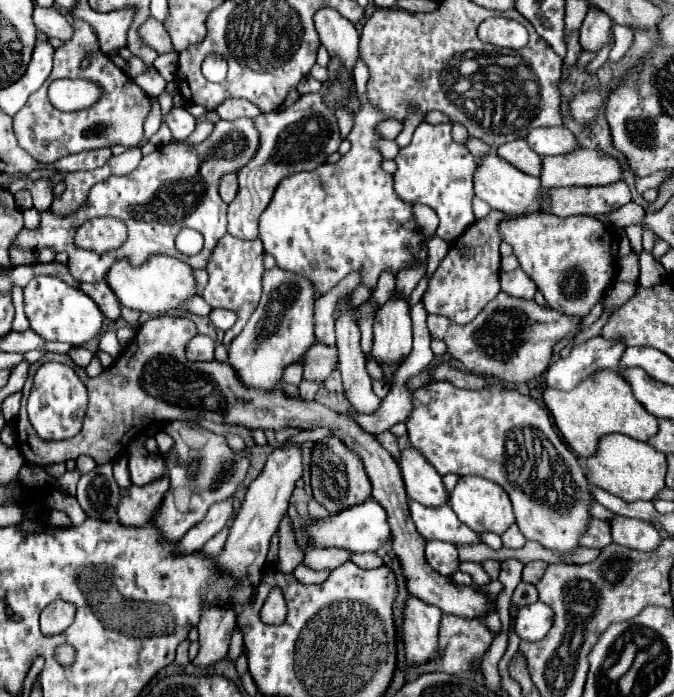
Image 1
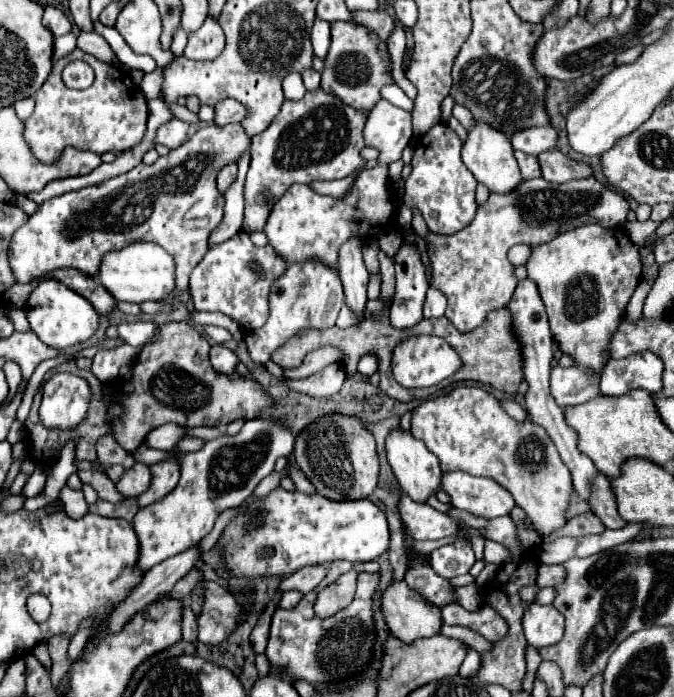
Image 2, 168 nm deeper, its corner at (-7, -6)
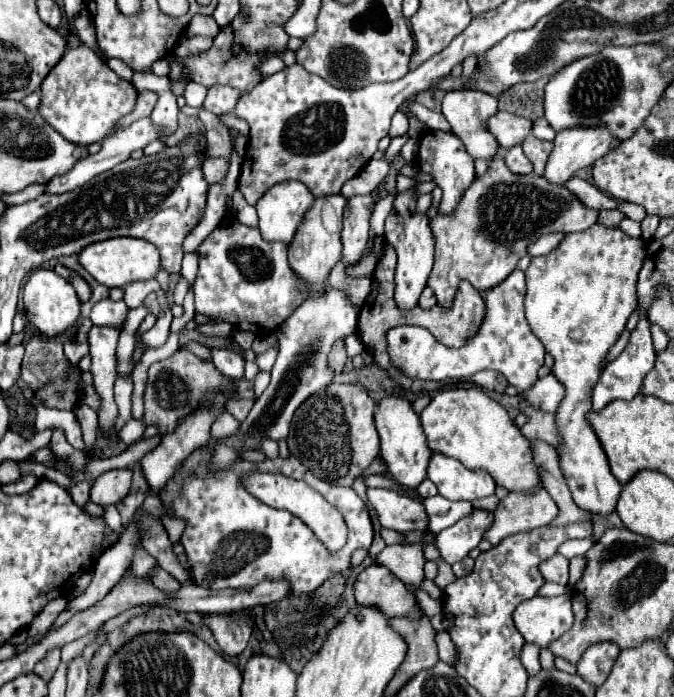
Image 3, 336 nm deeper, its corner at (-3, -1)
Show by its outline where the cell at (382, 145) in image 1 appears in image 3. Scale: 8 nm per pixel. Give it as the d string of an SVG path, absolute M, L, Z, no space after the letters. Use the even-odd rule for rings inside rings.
M371 159L361 173L357 173L353 179L349 179L343 185L343 195L345 197L353 197L353 195L367 195L371 193L385 177L389 175L389 163L387 161L375 161Z

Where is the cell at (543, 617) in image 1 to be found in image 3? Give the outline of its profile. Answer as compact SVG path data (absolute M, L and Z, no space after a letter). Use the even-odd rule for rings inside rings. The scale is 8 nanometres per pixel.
M571 595L527 599L517 605L513 621L527 643L547 647L573 625Z

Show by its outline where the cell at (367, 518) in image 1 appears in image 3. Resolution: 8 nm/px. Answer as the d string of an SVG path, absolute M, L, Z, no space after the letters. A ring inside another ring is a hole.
M207 449L193 451L183 463L183 467L175 473L175 477L167 483L167 487L159 491L163 503L169 505L177 517L187 519L187 527L181 535L181 545L185 547L185 553L189 557L189 571L197 585L207 589L239 589L253 587L265 579L287 577L293 587L291 595L307 595L315 591L329 575L345 571L355 549L371 547L371 515L365 501L351 487L339 487L317 479L295 457L279 457L275 461L267 459L263 463L239 461L225 473L207 473L209 457L211 451ZM251 471L275 471L291 479L301 479L313 489L317 489L343 515L349 529L347 545L339 553L329 555L325 545L313 535L313 531L303 521L299 521L299 517L283 509L267 507L257 497L247 493L241 479L245 473Z

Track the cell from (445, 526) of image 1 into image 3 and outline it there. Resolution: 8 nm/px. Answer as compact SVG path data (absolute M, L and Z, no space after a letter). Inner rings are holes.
M367 489L367 497L369 503L377 509L383 527L399 533L429 529L429 515L423 503L401 497L399 493L389 489Z

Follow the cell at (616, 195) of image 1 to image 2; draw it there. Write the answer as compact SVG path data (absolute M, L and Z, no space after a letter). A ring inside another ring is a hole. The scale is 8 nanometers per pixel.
M533 178L533 180L523 180L515 190L507 194L495 194L491 192L485 204L477 206L477 214L473 222L463 228L461 232L455 232L451 236L427 232L425 242L427 242L427 256L431 264L431 286L441 290L447 298L447 312L445 316L451 320L451 324L461 330L473 330L483 322L487 316L487 310L497 310L505 308L507 302L511 300L511 294L517 286L517 278L513 274L513 264L507 260L507 252L515 244L527 244L527 246L537 246L553 240L557 234L565 230L573 230L577 226L595 222L603 228L617 228L625 224L625 216L629 212L629 202L619 194L617 190L611 190L605 184L599 184L595 178L583 178L583 180L571 180L567 184L551 184L543 178Z

